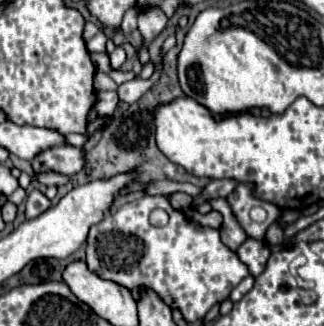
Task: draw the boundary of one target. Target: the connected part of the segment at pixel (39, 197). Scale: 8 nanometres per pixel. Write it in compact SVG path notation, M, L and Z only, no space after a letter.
M38 189L30 191L26 197L26 219L34 219L36 215L44 213L50 205L52 205L50 199L42 191L38 191Z

